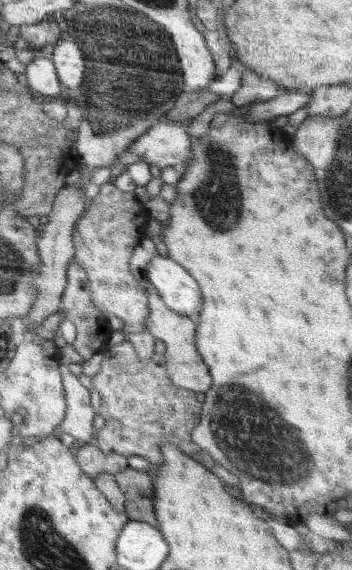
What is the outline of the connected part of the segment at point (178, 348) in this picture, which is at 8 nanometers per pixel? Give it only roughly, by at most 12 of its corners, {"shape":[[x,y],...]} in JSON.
{"shape":[[150,298],[146,330],[166,346],[166,372],[205,393],[213,378],[194,344],[195,318]]}

